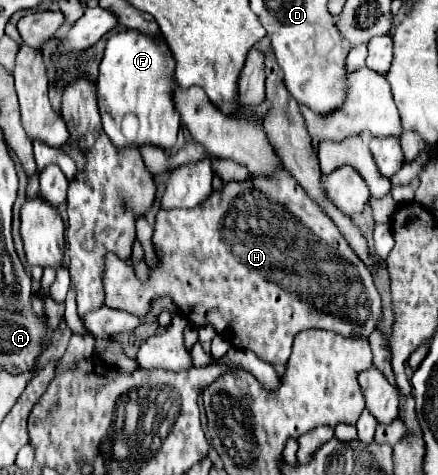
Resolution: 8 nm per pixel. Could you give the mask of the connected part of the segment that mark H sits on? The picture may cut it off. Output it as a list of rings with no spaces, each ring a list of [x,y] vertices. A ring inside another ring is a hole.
[[[279,167],[279,175],[275,175],[275,179],[247,179],[247,181],[229,181],[223,185],[221,191],[213,191],[211,197],[207,199],[207,203],[201,203],[199,207],[193,209],[161,209],[157,213],[157,225],[155,225],[155,233],[153,233],[153,243],[157,247],[161,265],[151,271],[151,277],[147,283],[141,283],[133,269],[117,259],[115,255],[107,255],[105,261],[105,305],[107,307],[115,307],[121,311],[129,311],[135,315],[145,315],[149,311],[149,303],[153,297],[161,297],[161,295],[171,295],[173,301],[177,303],[179,311],[183,317],[189,317],[189,321],[193,325],[201,323],[209,323],[215,327],[215,331],[225,337],[235,349],[251,349],[255,351],[265,363],[271,365],[285,365],[289,361],[291,355],[291,345],[293,345],[293,337],[299,331],[305,329],[331,329],[335,333],[341,333],[345,337],[369,337],[369,333],[375,329],[375,325],[381,319],[381,297],[373,285],[373,277],[369,273],[369,269],[365,267],[365,263],[355,255],[355,251],[351,249],[351,245],[347,243],[347,239],[343,239],[343,233],[339,231],[339,227],[335,227],[335,223],[327,217],[327,213],[323,209],[317,207],[317,203],[303,191],[303,187],[299,187],[299,183],[295,183],[295,179],[291,179],[291,173],[283,167]]]

